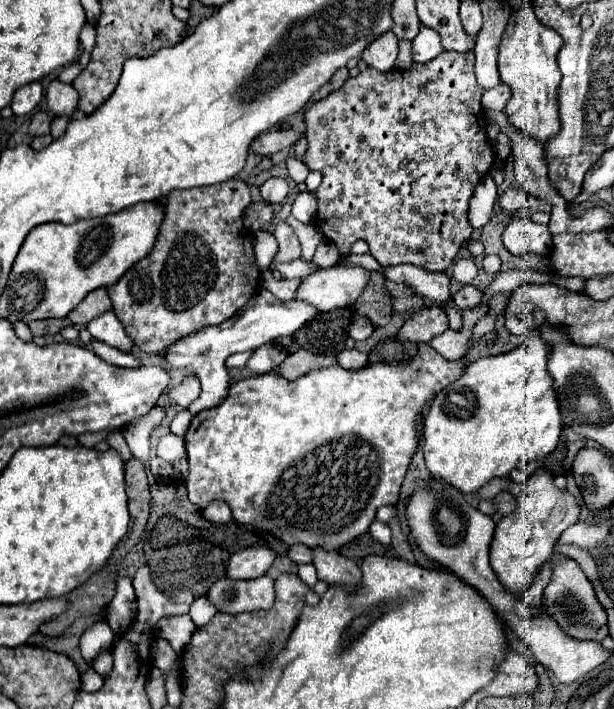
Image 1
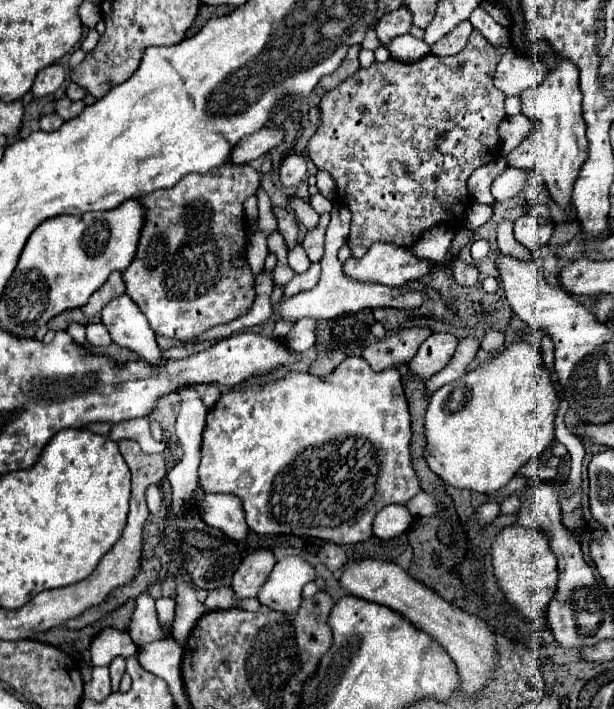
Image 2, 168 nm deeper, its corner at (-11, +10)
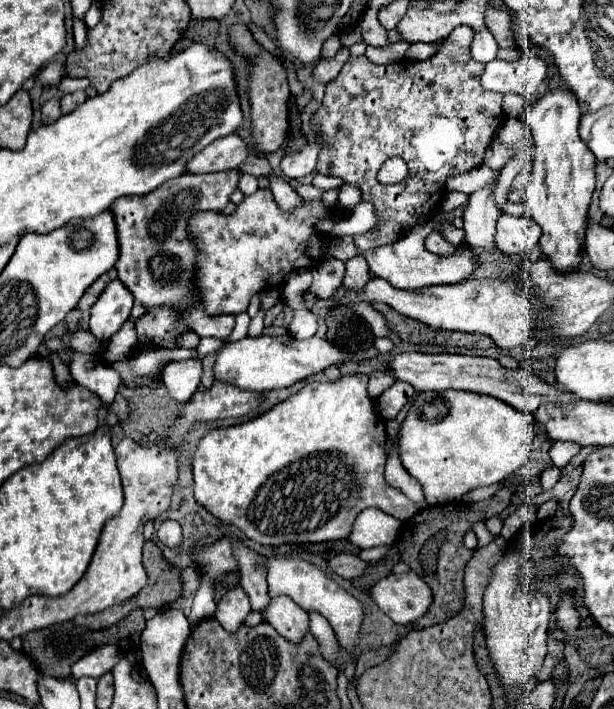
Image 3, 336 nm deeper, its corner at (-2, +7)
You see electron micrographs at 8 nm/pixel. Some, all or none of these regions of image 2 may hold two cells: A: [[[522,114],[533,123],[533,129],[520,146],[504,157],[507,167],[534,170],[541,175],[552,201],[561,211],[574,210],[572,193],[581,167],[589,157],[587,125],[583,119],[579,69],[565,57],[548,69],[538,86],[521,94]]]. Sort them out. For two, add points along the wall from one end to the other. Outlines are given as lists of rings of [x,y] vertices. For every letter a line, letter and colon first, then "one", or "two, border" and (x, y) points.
A: one

